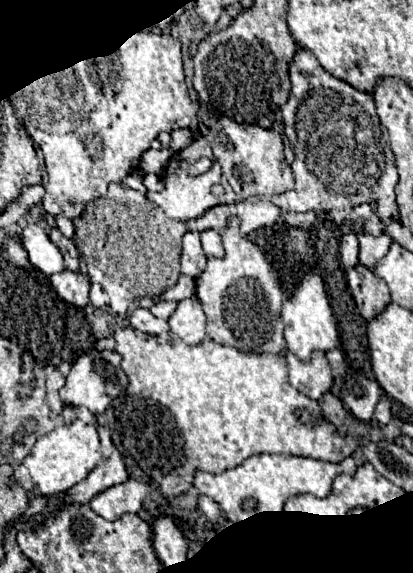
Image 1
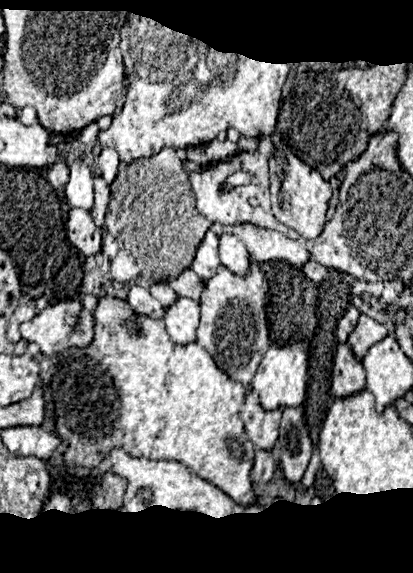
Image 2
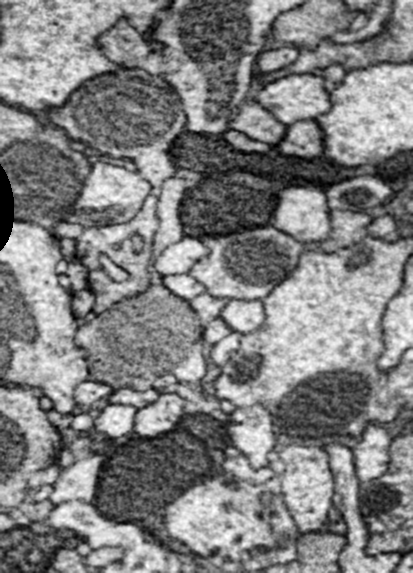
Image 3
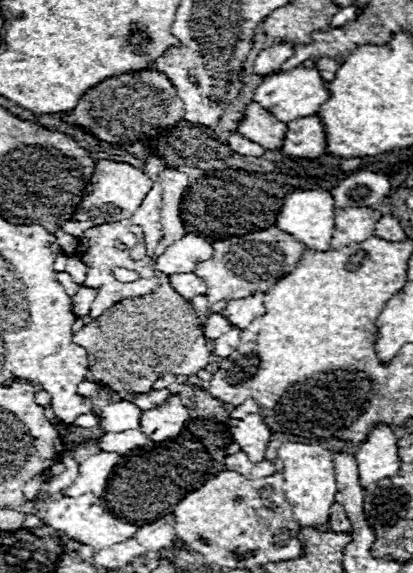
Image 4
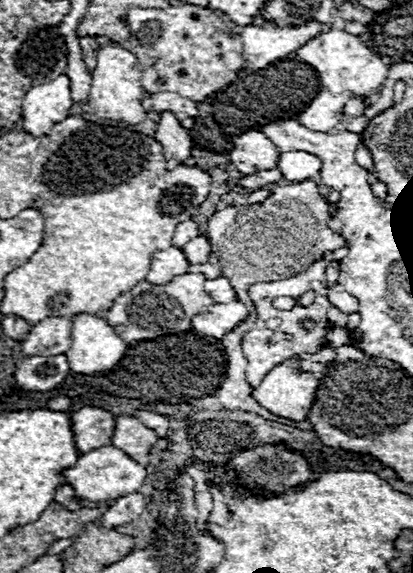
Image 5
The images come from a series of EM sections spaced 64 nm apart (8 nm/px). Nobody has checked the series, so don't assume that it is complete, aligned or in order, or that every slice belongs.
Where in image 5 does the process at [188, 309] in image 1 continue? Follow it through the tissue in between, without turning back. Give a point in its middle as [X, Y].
[163, 264]

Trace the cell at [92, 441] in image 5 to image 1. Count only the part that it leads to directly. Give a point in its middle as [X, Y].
[371, 298]

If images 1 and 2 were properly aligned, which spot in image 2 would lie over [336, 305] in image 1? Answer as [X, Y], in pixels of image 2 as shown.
[315, 361]

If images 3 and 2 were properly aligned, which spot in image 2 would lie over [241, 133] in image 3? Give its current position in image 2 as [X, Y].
[355, 326]

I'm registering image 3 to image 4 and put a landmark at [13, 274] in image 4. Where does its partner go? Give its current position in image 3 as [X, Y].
[15, 276]

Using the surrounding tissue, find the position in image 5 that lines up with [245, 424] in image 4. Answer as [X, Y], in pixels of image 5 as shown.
[178, 147]

